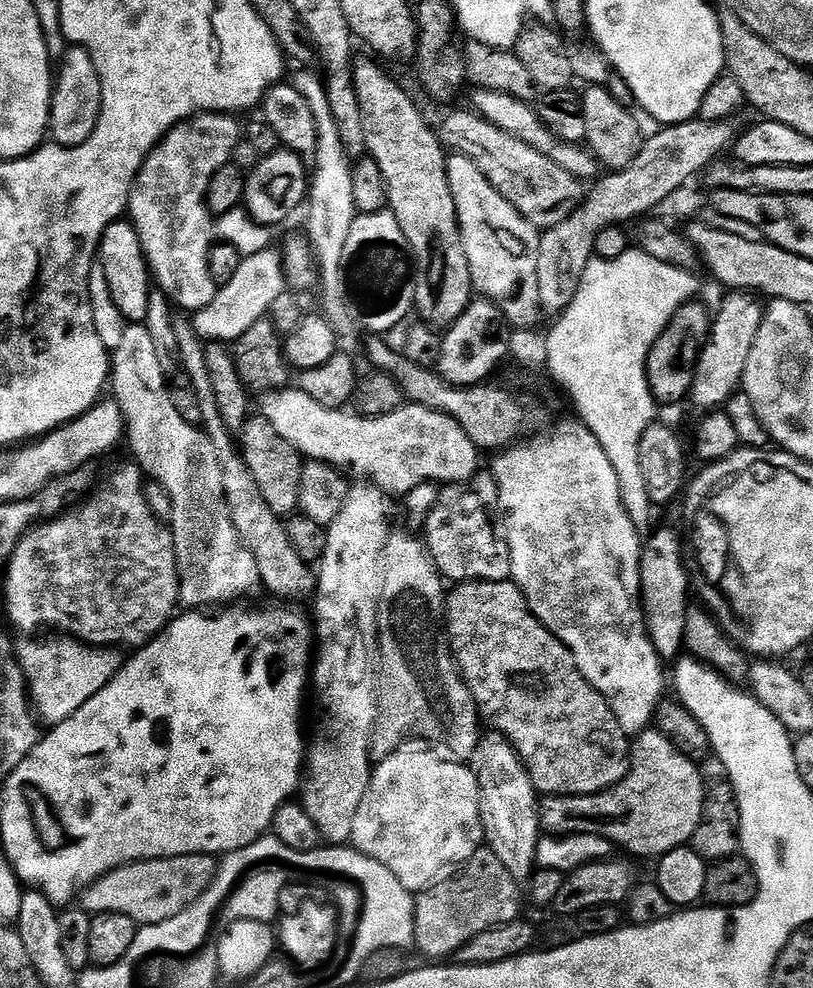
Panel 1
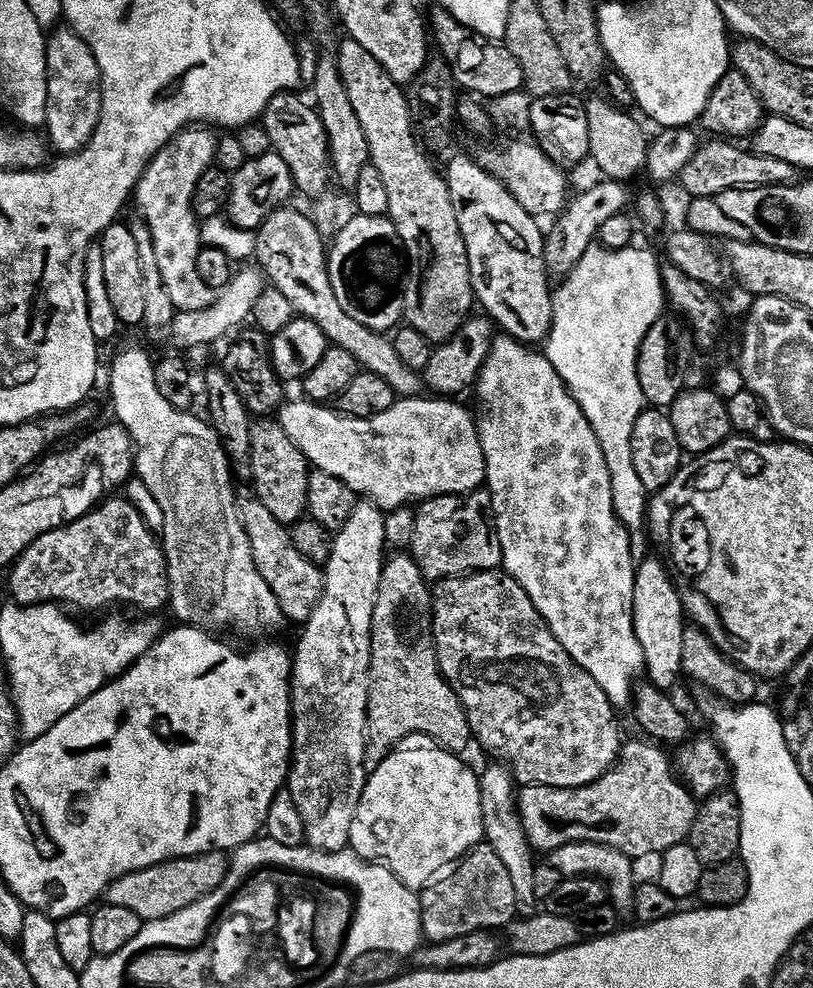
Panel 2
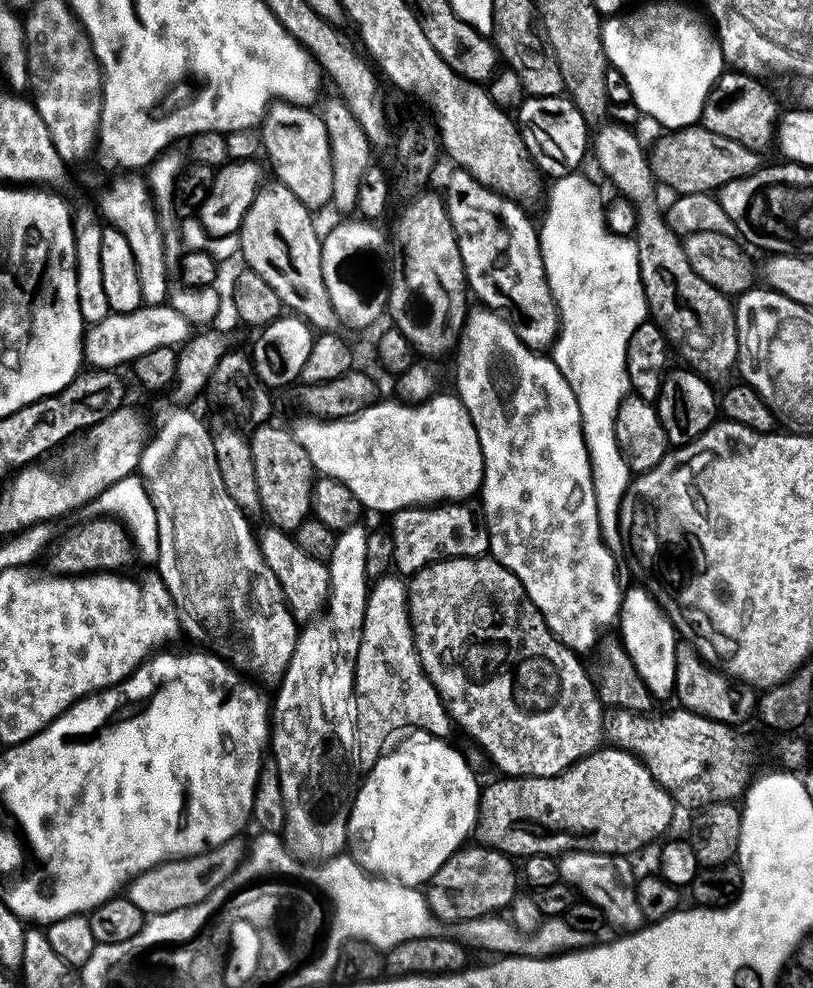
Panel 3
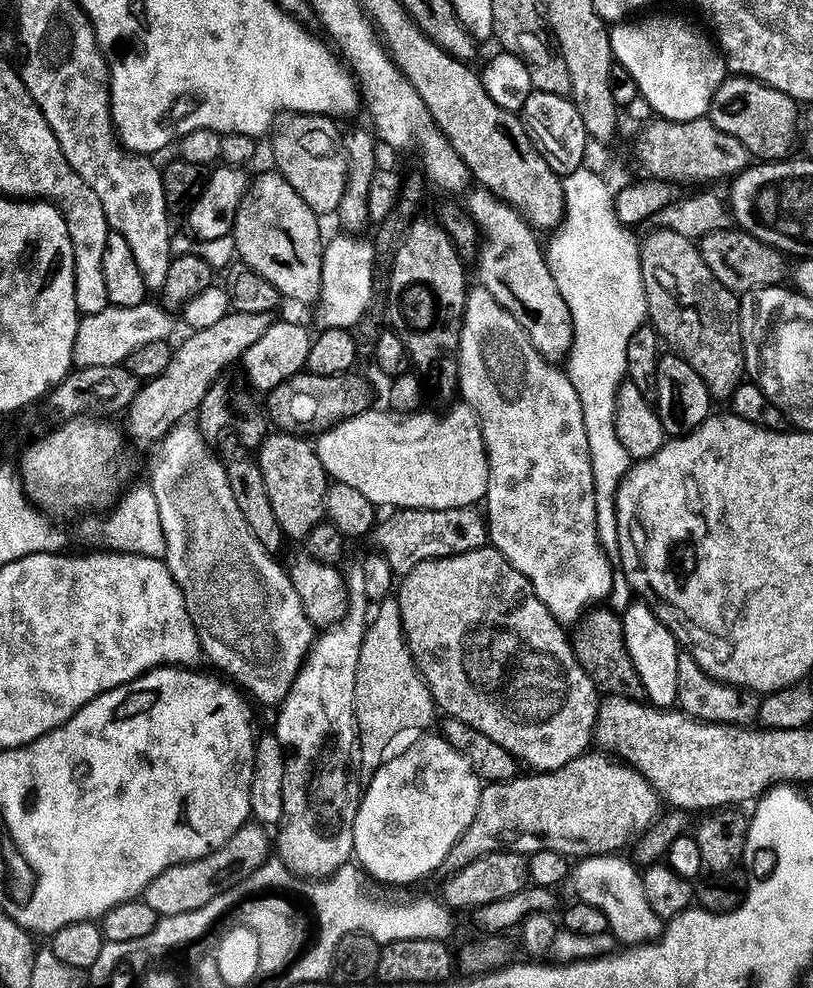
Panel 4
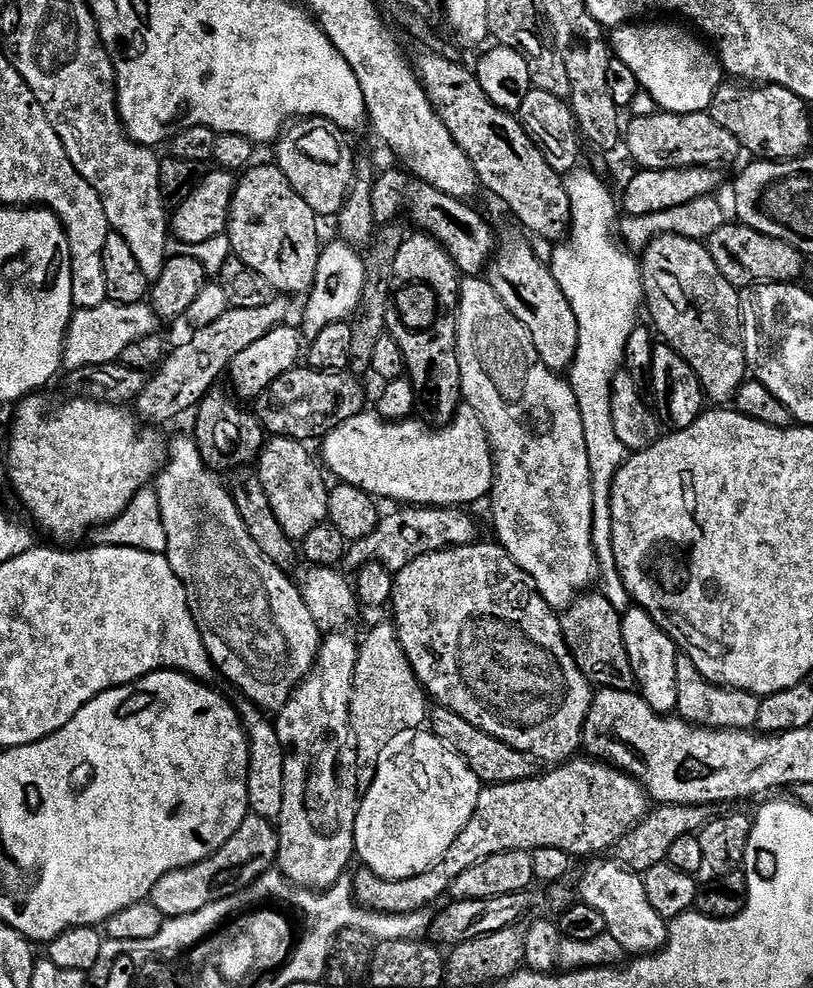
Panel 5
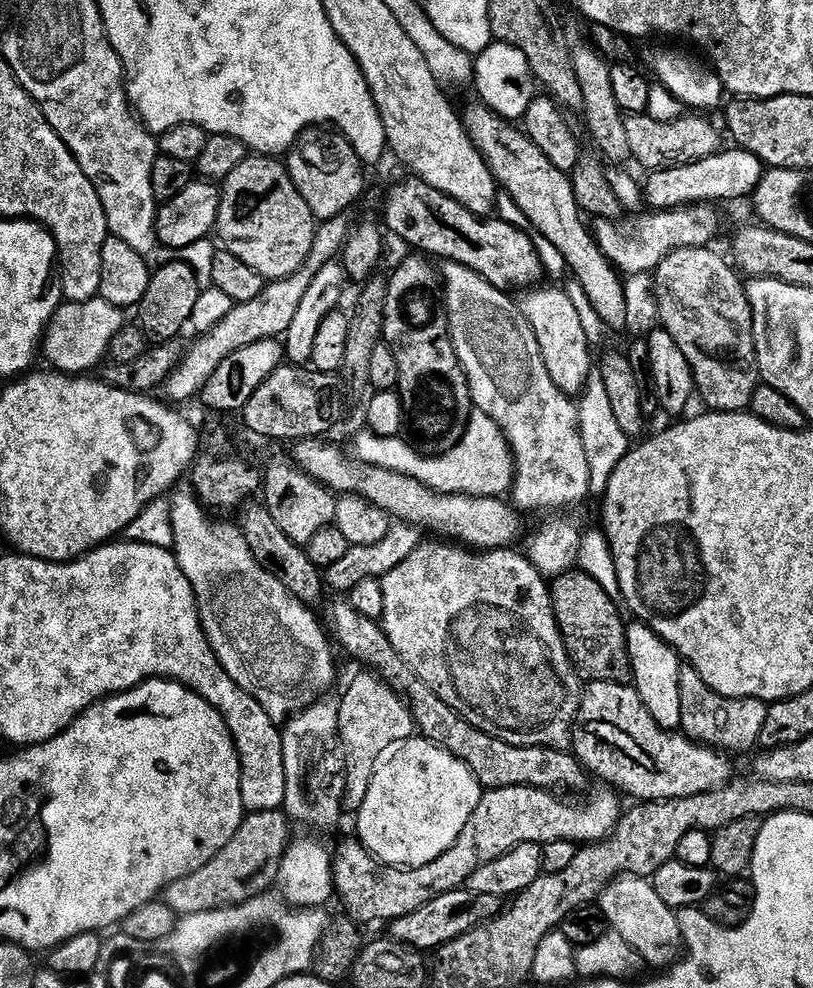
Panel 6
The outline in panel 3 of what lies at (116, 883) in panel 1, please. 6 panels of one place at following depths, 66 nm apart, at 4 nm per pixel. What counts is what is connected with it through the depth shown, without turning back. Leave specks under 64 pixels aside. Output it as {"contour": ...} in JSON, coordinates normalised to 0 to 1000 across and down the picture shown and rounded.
{"contour":[[[292,848],[268,856],[263,860],[251,862],[247,866],[235,866],[228,870],[210,870],[203,874],[194,876],[189,881],[175,885],[157,896],[155,900],[156,911],[165,913],[165,917],[170,917],[170,921],[175,921],[178,928],[182,929],[213,925],[214,922],[219,921],[234,921],[234,917],[244,917],[248,913],[253,913],[298,877],[303,867],[303,854],[300,856],[298,851],[299,849]]]}

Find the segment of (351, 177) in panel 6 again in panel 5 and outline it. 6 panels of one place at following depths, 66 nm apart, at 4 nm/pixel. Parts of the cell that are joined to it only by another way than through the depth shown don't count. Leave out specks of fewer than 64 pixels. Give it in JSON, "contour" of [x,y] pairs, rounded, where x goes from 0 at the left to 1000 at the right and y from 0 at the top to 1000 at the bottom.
{"contour":[[[369,119],[360,126],[364,127],[355,134],[353,131],[338,143],[338,165],[347,172],[347,176],[352,176],[357,188],[362,188],[367,200],[371,200],[371,204],[376,204],[376,209],[381,209],[381,213],[389,220],[412,220],[423,211],[431,189],[431,162],[428,166],[428,150],[418,143],[418,138],[421,139],[419,131],[411,126],[405,126],[397,119]]]}

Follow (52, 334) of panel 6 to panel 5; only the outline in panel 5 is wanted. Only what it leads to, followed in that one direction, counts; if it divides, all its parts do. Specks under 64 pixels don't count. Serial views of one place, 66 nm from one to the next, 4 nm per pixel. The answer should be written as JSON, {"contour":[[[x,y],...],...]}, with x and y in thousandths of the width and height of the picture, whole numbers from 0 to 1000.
{"contour":[[[128,305],[118,311],[95,313],[79,343],[77,371],[82,376],[146,365],[151,354],[193,337],[197,325],[183,307],[143,308]]]}

